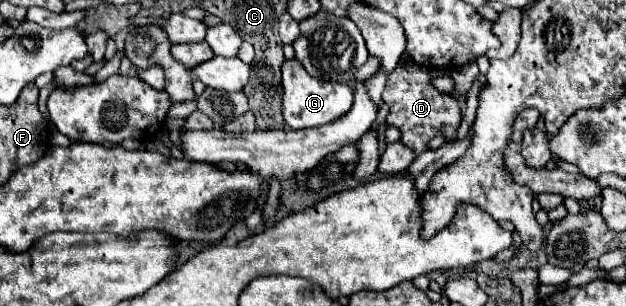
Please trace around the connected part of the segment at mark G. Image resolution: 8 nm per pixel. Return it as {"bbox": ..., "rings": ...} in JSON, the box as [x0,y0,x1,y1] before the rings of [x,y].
{"bbox":[281,58,353,128],"rings":[[[293,58],[285,60],[281,66],[283,74],[283,118],[291,128],[313,128],[333,122],[347,114],[353,106],[353,90],[343,82],[325,82],[315,76],[309,76],[303,66]]]}

